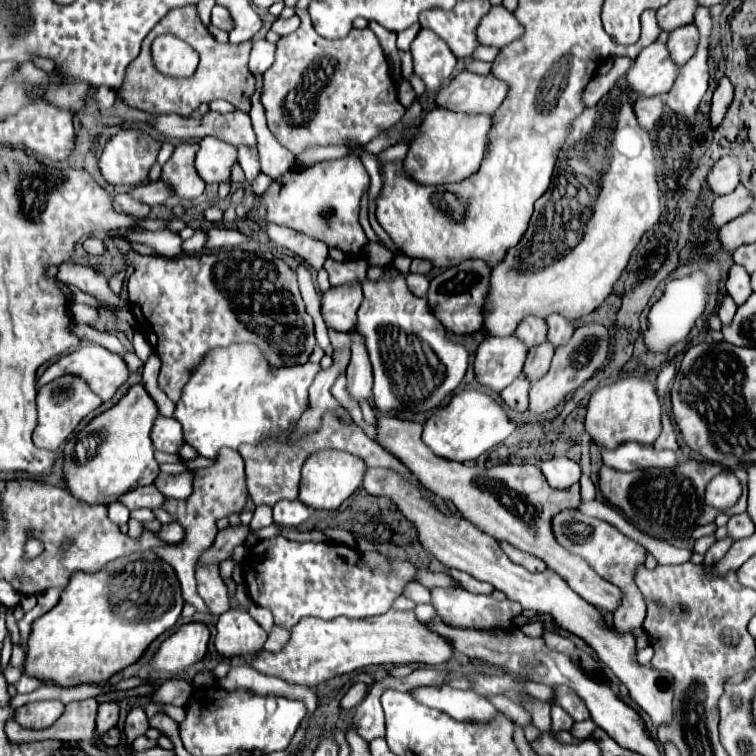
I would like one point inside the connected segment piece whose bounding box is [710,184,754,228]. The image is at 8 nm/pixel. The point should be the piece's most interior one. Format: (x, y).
(725, 208)

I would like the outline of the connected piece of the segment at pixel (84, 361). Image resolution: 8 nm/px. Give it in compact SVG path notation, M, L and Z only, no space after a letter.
M88 344L88 346L82 346L82 348L78 348L78 350L70 352L70 354L66 354L66 356L60 356L58 362L50 364L50 366L44 370L44 374L38 378L38 384L36 384L36 386L40 388L40 386L44 386L46 382L52 382L52 378L66 376L66 374L70 374L70 376L80 376L80 378L94 390L94 394L98 394L98 396L102 398L102 402L108 402L108 400L114 396L114 392L126 382L126 378L128 378L128 368L126 368L124 360L122 360L118 354L112 354L110 350L106 350L106 348L98 346L98 344Z

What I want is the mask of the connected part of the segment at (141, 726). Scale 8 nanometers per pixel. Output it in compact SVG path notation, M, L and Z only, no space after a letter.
M134 708L134 710L128 714L128 718L126 718L126 728L124 728L127 748L131 748L134 738L142 736L146 730L148 730L148 718L146 718L144 710L142 710L142 708Z

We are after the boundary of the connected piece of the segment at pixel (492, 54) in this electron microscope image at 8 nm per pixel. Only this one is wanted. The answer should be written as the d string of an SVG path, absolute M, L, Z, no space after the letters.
M482 46L478 48L472 58L474 60L484 60L484 62L494 62L494 58L500 54L500 48L492 48L492 46Z

